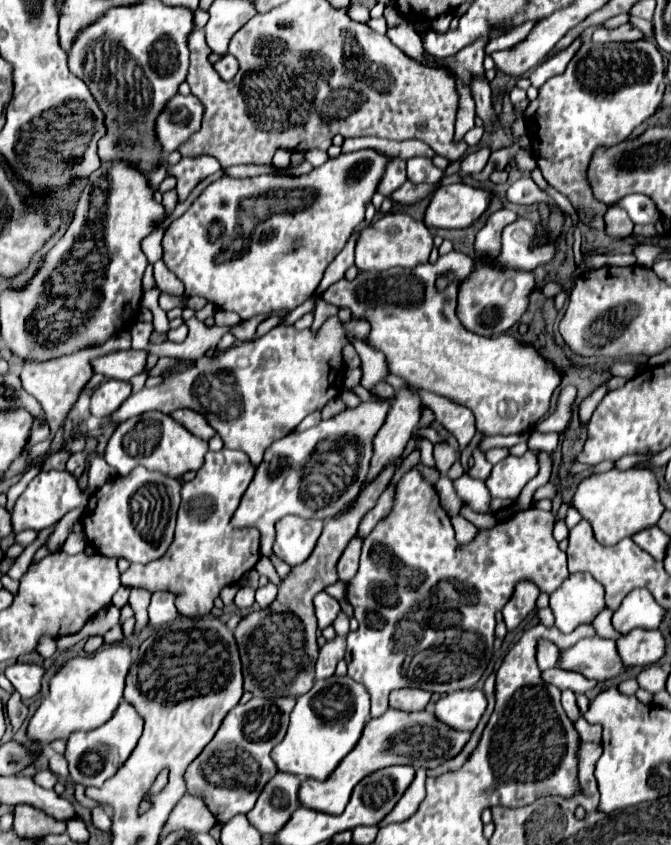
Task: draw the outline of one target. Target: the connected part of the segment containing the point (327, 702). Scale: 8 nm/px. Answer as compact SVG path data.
M348 676L316 680L310 692L296 700L284 740L274 746L272 760L278 772L294 774L300 780L326 780L342 758L356 746L364 724L370 718L370 696L366 688Z

